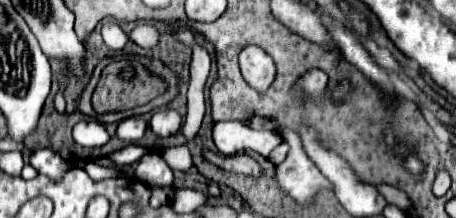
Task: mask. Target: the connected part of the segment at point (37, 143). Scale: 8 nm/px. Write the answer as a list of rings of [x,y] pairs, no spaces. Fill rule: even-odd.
[[[49,103],[45,107],[45,113],[39,119],[39,125],[35,127],[35,133],[31,133],[29,137],[25,137],[25,147],[27,149],[41,149],[41,147],[51,147],[55,153],[59,153],[63,159],[99,159],[105,157],[107,153],[121,149],[125,145],[125,141],[115,137],[115,125],[107,125],[109,133],[111,133],[111,141],[103,147],[97,149],[85,149],[79,147],[73,137],[71,137],[71,127],[75,125],[77,113],[75,111],[67,111],[65,115],[57,113]],[[47,129],[47,133],[43,133]]]

